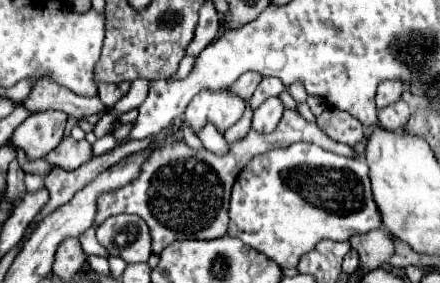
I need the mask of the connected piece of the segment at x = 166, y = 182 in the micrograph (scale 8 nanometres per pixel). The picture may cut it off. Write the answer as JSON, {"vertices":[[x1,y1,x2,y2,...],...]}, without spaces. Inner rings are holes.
{"vertices":[[285,110,276,129,269,135,249,131,249,135,233,143,225,157,217,157,207,149,193,151,183,141,175,145,165,145,155,151,145,163,139,179,129,185,117,189,115,193,107,193,99,197,99,213,95,219,95,227,103,223,107,217,117,213,135,213,145,219,153,237,153,253,161,253,167,245,179,239,217,239,227,235,229,225,229,197,231,187,237,175,243,171,243,165,251,161,251,157,259,153,267,153,275,147,287,147,297,141,315,143,327,151,359,157,359,153,349,145,339,145,339,141,331,141,317,125,307,123,296,111]]}

